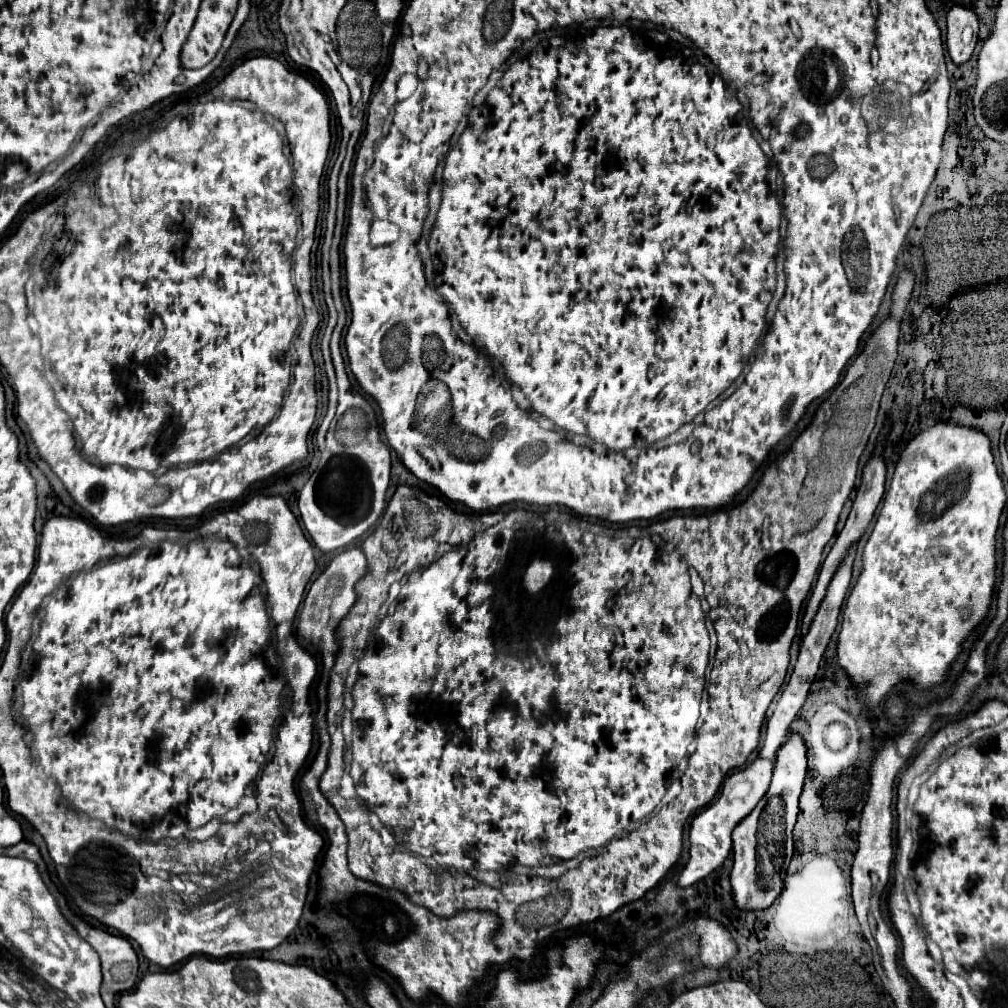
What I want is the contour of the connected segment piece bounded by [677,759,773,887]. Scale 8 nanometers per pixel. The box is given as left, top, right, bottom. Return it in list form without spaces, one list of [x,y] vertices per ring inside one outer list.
[[[755,759],[753,763],[743,767],[741,771],[735,771],[733,775],[729,775],[725,779],[725,785],[721,789],[719,799],[711,807],[703,809],[691,821],[691,829],[689,829],[689,861],[683,865],[681,873],[677,875],[677,887],[691,887],[693,883],[707,877],[709,873],[713,873],[715,869],[719,869],[723,865],[723,861],[727,859],[727,855],[731,851],[731,831],[743,819],[743,815],[747,815],[759,803],[761,795],[765,795],[765,791],[769,787],[771,767],[773,767],[771,761]]]

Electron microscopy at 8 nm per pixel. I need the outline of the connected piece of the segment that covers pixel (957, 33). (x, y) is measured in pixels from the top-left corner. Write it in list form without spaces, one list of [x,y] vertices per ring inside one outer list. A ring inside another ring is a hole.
[[[953,5],[947,15],[947,49],[955,65],[963,65],[973,57],[977,45],[977,15],[961,5]]]

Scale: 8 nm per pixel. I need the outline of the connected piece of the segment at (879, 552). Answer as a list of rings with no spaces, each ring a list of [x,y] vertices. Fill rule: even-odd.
[[[937,423],[937,425],[921,431],[919,435],[915,435],[903,449],[903,453],[897,461],[889,491],[883,497],[883,509],[881,509],[877,523],[873,527],[873,533],[865,545],[863,571],[859,575],[859,581],[853,587],[853,593],[847,599],[847,605],[843,611],[843,621],[841,621],[839,643],[837,643],[837,663],[847,671],[847,675],[851,677],[855,687],[865,689],[865,701],[869,707],[879,705],[887,697],[891,687],[897,685],[899,681],[911,679],[921,689],[945,681],[951,661],[961,651],[961,643],[975,629],[975,625],[987,615],[991,595],[993,595],[993,585],[995,585],[995,535],[997,535],[997,525],[999,525],[999,517],[1005,507],[1005,501],[1007,501],[1007,495],[1003,491],[1003,479],[999,477],[999,471],[993,463],[989,439],[981,431],[969,429],[969,427],[959,427],[959,425],[949,425],[949,423]]]

